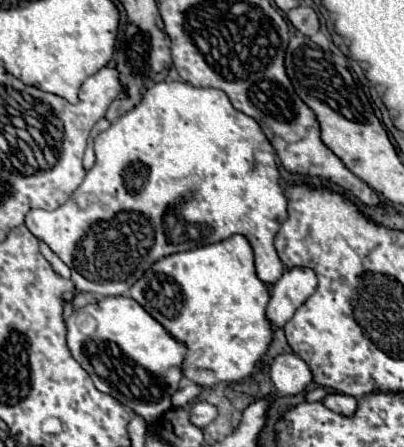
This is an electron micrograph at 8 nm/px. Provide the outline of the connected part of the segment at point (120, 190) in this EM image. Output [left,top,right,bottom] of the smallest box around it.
[25,80,287,296]

